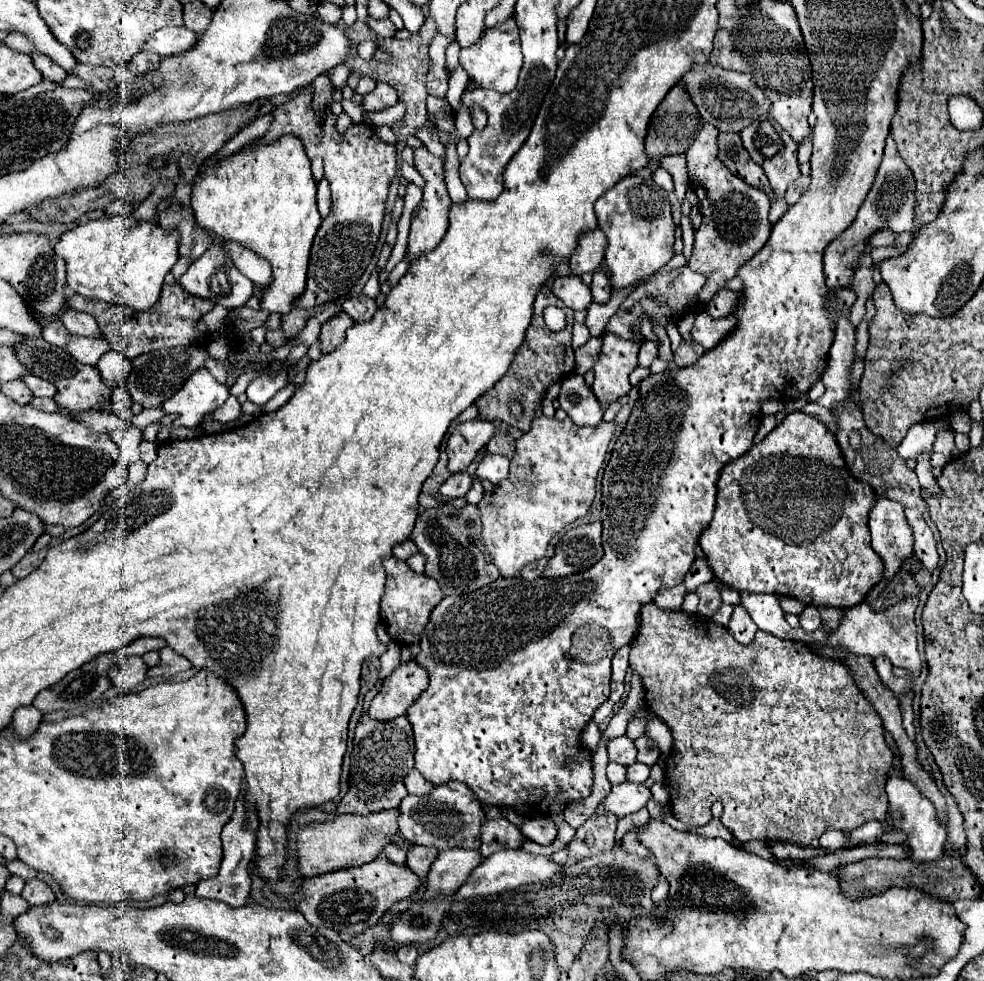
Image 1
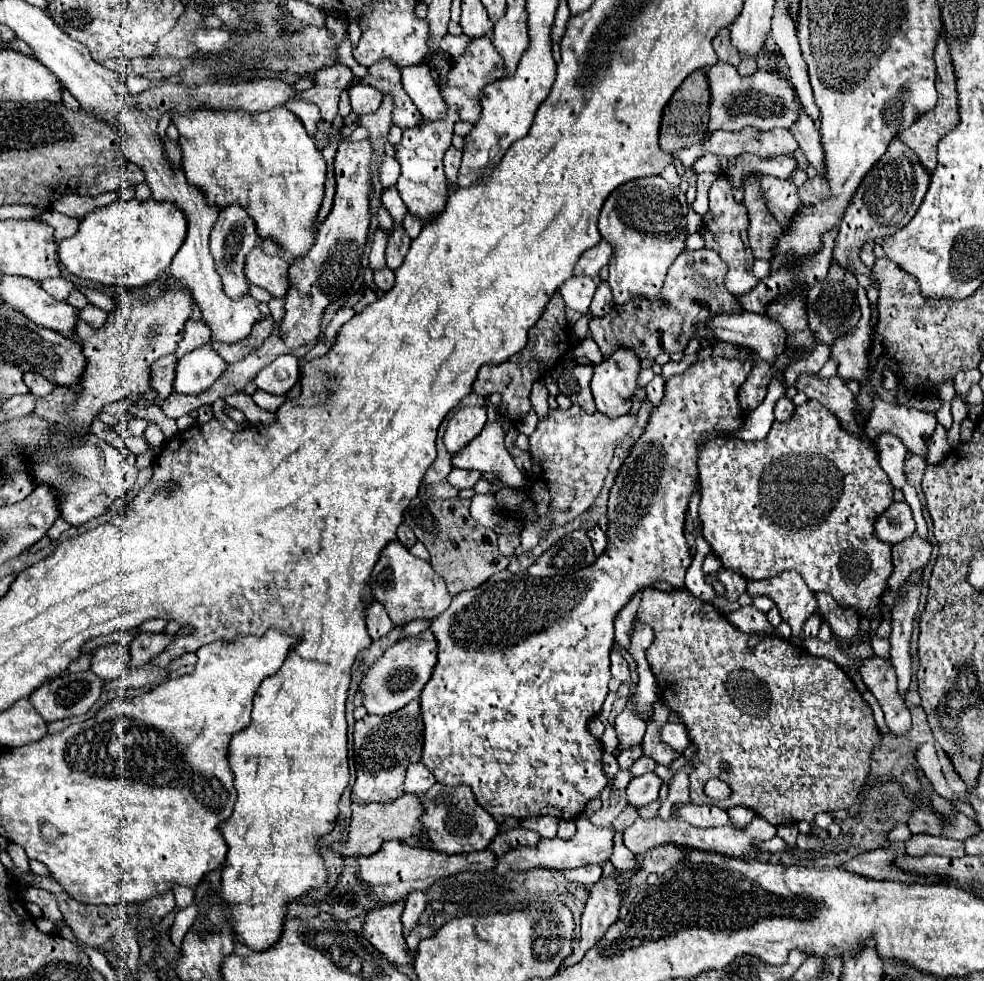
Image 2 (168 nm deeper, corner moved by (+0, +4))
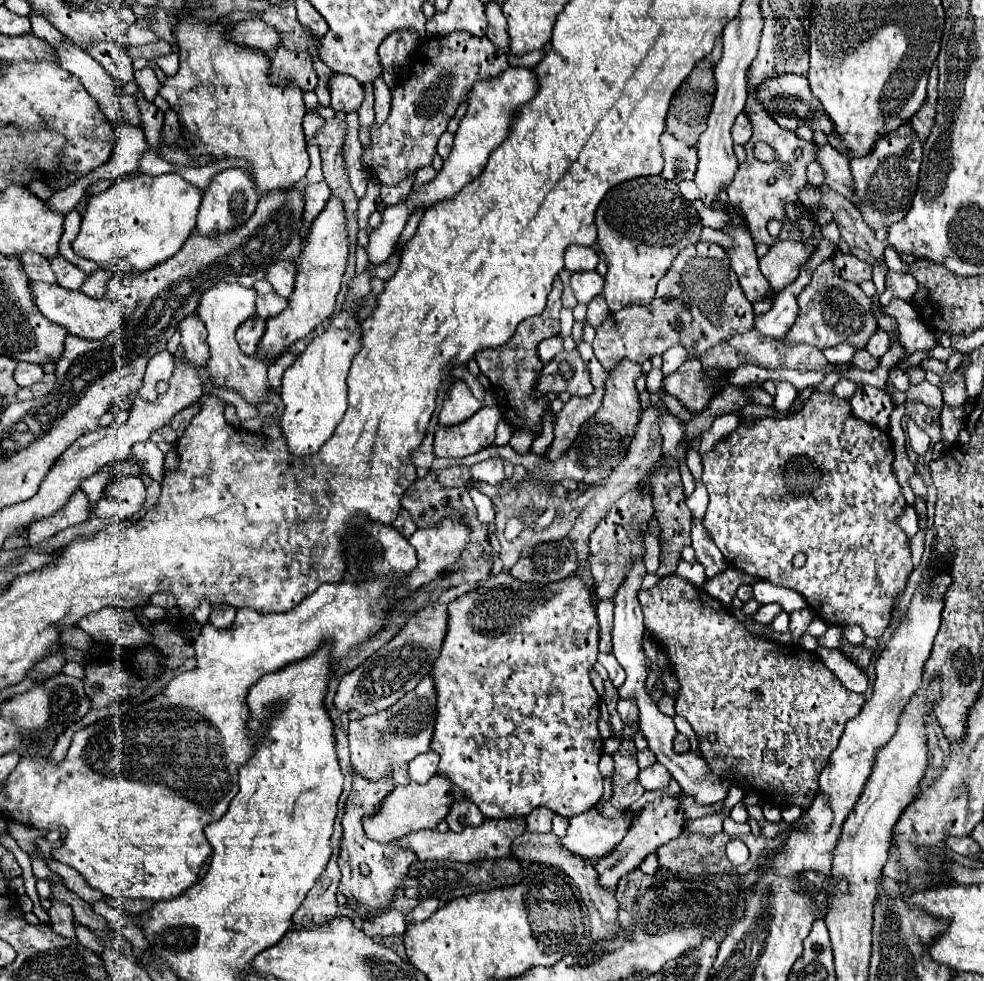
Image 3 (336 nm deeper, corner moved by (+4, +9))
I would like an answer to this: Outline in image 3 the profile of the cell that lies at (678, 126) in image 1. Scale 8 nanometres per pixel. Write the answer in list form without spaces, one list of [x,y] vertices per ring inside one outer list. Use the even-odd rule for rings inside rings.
[[[702,59],[692,69],[688,79],[676,89],[670,109],[668,109],[668,117],[666,117],[666,131],[670,135],[674,135],[676,139],[688,143],[690,147],[696,145],[700,133],[706,127],[706,117],[708,117],[712,101],[714,101],[714,91],[716,91],[716,83],[714,83],[714,73],[712,73],[712,63],[708,59]]]

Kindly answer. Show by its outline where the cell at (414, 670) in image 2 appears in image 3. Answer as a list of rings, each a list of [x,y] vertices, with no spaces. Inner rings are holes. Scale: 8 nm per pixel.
[[[428,605],[414,613],[398,635],[368,657],[358,669],[346,673],[338,685],[334,705],[340,711],[360,711],[362,715],[374,715],[382,709],[392,707],[408,691],[412,691],[424,675],[432,671],[434,661],[440,655],[442,639],[448,627],[448,615],[444,605]]]

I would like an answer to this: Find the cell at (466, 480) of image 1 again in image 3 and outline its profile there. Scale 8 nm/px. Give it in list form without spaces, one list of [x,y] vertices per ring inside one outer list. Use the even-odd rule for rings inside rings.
[[[488,459],[482,463],[476,463],[470,467],[472,481],[484,481],[490,485],[498,485],[504,481],[504,469],[502,469],[502,459]]]

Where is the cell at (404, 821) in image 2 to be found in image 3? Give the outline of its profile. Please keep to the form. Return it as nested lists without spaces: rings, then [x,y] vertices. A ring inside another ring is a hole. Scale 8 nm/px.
[[[434,775],[424,785],[418,785],[418,783],[398,785],[386,799],[382,799],[380,809],[362,821],[362,827],[368,835],[368,839],[378,841],[378,843],[390,843],[406,833],[414,833],[420,829],[434,829],[438,825],[438,821],[442,821],[448,815],[452,801],[462,799],[462,797],[464,797],[464,793],[440,775]]]

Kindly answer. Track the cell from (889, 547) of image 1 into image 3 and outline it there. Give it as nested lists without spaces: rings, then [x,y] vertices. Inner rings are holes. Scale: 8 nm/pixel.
[[[906,505],[902,515],[898,517],[898,527],[908,535],[908,537],[914,537],[918,533],[918,517],[916,517],[916,511]]]

